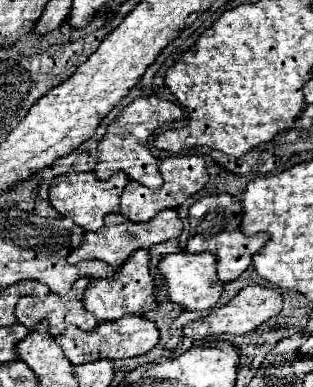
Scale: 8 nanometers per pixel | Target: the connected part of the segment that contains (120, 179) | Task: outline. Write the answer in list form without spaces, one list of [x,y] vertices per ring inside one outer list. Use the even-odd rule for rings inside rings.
[[[64,173],[60,181],[54,181],[48,191],[50,205],[64,217],[70,217],[76,225],[80,225],[84,231],[98,231],[102,217],[106,213],[116,213],[120,207],[120,195],[126,187],[128,177],[126,173],[114,173],[108,181],[100,181],[94,177],[94,173]]]

